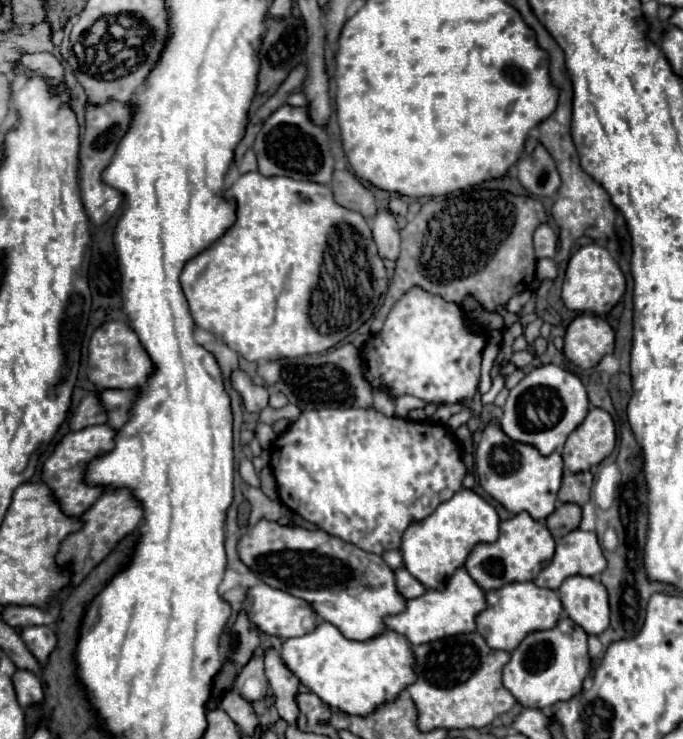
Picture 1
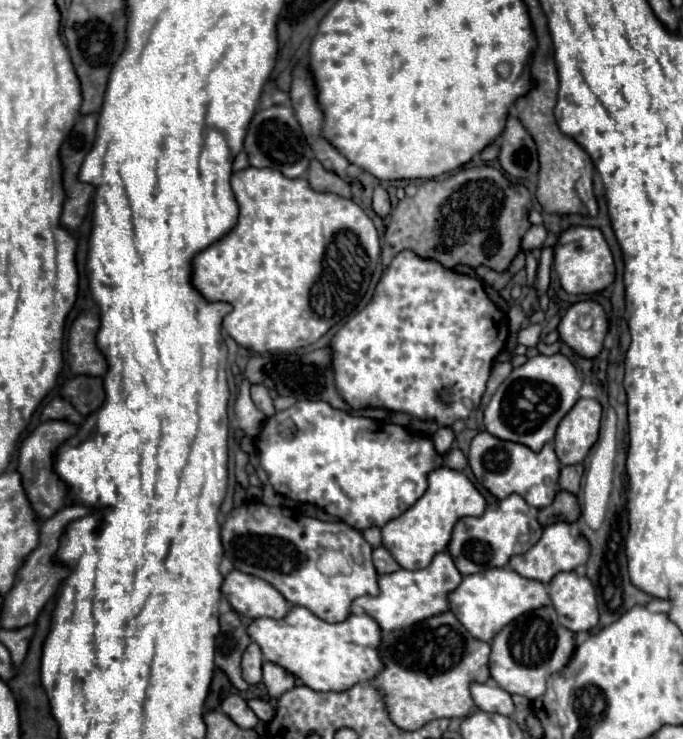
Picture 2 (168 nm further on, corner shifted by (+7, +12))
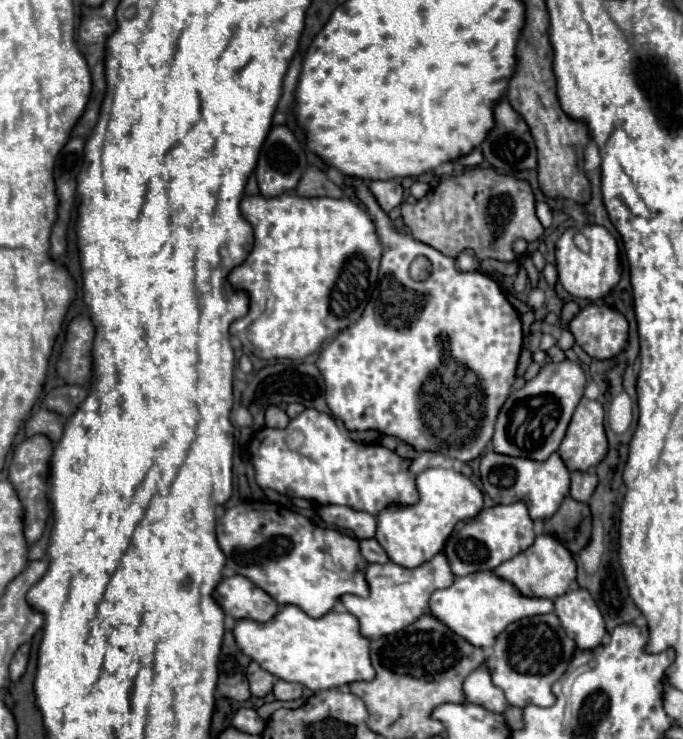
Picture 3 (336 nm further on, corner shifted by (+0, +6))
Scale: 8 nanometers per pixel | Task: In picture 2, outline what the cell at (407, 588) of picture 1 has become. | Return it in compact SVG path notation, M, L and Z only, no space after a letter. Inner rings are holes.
M378 546L372 550L372 562L374 562L374 568L380 572L380 574L388 574L388 572L396 572L400 566L396 564L396 560L390 556L390 552L384 548L384 546Z

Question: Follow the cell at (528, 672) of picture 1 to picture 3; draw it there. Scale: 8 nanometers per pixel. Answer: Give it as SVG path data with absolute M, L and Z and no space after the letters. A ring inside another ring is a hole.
M551 612L545 616L523 618L503 630L487 658L487 668L493 684L505 692L505 698L511 706L553 706L555 694L551 692L551 686L567 670L573 652L575 642L567 636L559 618Z

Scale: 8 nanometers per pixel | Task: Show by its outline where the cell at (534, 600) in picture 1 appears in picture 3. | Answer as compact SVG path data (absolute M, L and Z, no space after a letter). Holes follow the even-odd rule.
M493 572L469 574L467 578L457 578L449 588L437 590L429 602L431 614L439 618L445 626L455 630L455 634L463 636L473 646L489 650L495 644L495 638L519 618L549 614L553 612L553 602L549 598L529 598L523 596L511 582L499 578Z

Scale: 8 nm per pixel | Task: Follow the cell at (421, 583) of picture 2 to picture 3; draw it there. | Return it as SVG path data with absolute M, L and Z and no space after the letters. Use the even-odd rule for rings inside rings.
M437 554L431 562L419 566L419 568L413 568L413 570L397 566L395 562L387 562L383 566L369 564L367 582L371 588L371 594L367 598L347 594L341 598L341 606L359 618L361 634L367 636L369 640L373 640L373 638L381 638L387 634L395 634L395 632L411 626L411 622L415 622L419 616L427 614L429 596L439 588L449 588L455 582L455 574L451 572L451 566L449 566L445 554Z

